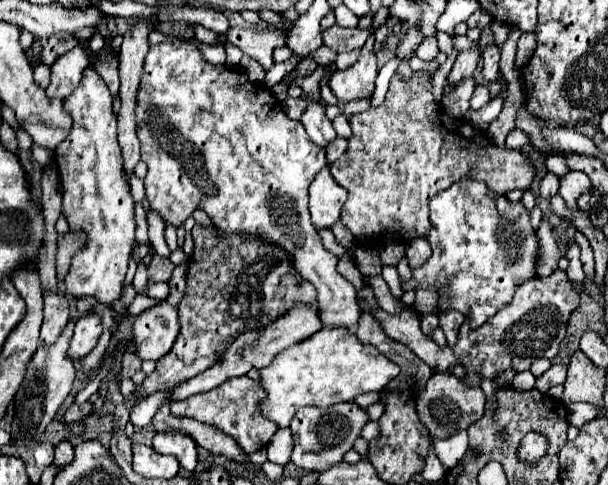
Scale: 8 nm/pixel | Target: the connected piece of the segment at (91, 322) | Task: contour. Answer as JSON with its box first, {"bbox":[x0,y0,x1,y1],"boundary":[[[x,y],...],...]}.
{"bbox":[69,313,103,361],"boundary":[[[97,313],[83,315],[75,325],[75,333],[73,333],[71,347],[69,347],[69,357],[73,361],[81,361],[97,345],[97,339],[101,333],[103,333],[101,315]]]}

